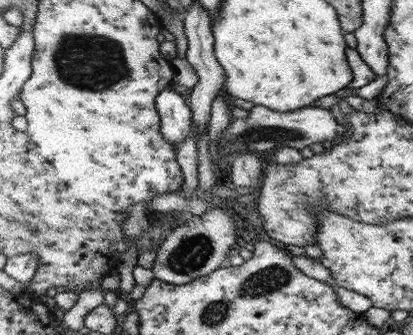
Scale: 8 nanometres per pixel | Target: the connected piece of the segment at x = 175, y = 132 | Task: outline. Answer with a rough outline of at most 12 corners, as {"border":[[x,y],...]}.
{"border":[[167,86],[158,97],[165,141],[178,150],[190,135],[183,93]]}

